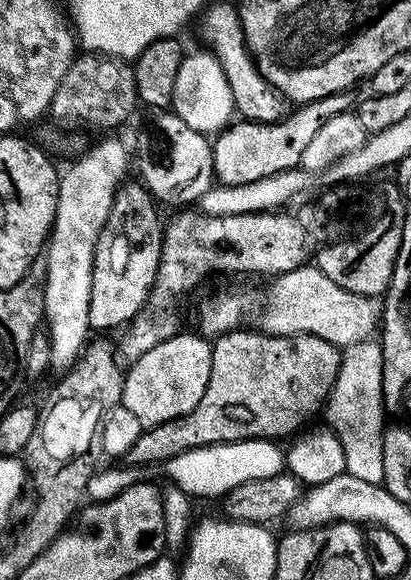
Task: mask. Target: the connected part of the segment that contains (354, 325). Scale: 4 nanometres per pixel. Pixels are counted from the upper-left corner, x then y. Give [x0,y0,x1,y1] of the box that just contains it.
[261,264,380,348]

